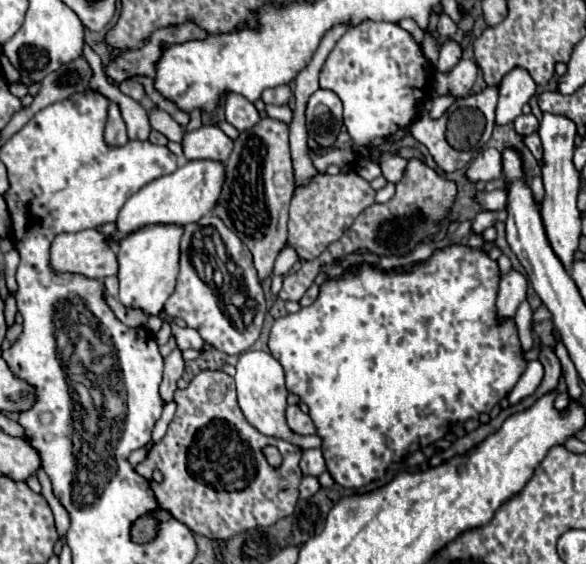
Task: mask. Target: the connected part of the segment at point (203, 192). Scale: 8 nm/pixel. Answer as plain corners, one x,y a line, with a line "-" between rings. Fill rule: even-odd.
204,160
186,162
176,172
160,176
148,182
148,186
140,188
136,194
132,194
116,218
116,232
106,236
106,242
118,244
120,238
126,238
130,232
136,232
152,224
186,226
190,222
198,222
204,214
208,214
216,206
222,182
224,182
224,164

